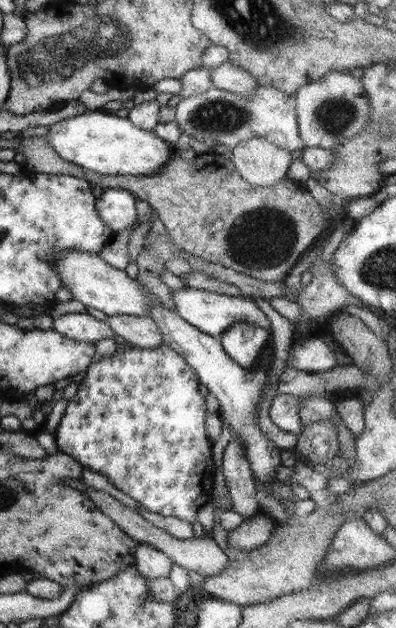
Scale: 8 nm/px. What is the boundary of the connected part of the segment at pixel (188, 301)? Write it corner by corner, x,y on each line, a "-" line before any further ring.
184,287
173,292
172,301
175,305
176,313
181,318
209,336
219,337
221,333
225,332
226,328
239,321
255,323
261,328
265,328
270,334
273,333
270,321
265,313
259,309
255,300
249,297
226,296
225,294
216,294
215,292
187,289

